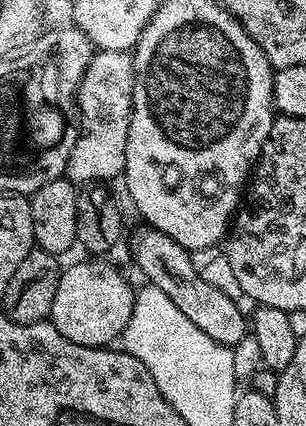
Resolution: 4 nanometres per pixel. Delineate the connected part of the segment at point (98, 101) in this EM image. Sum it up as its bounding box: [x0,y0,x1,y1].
[65,50,135,185]

